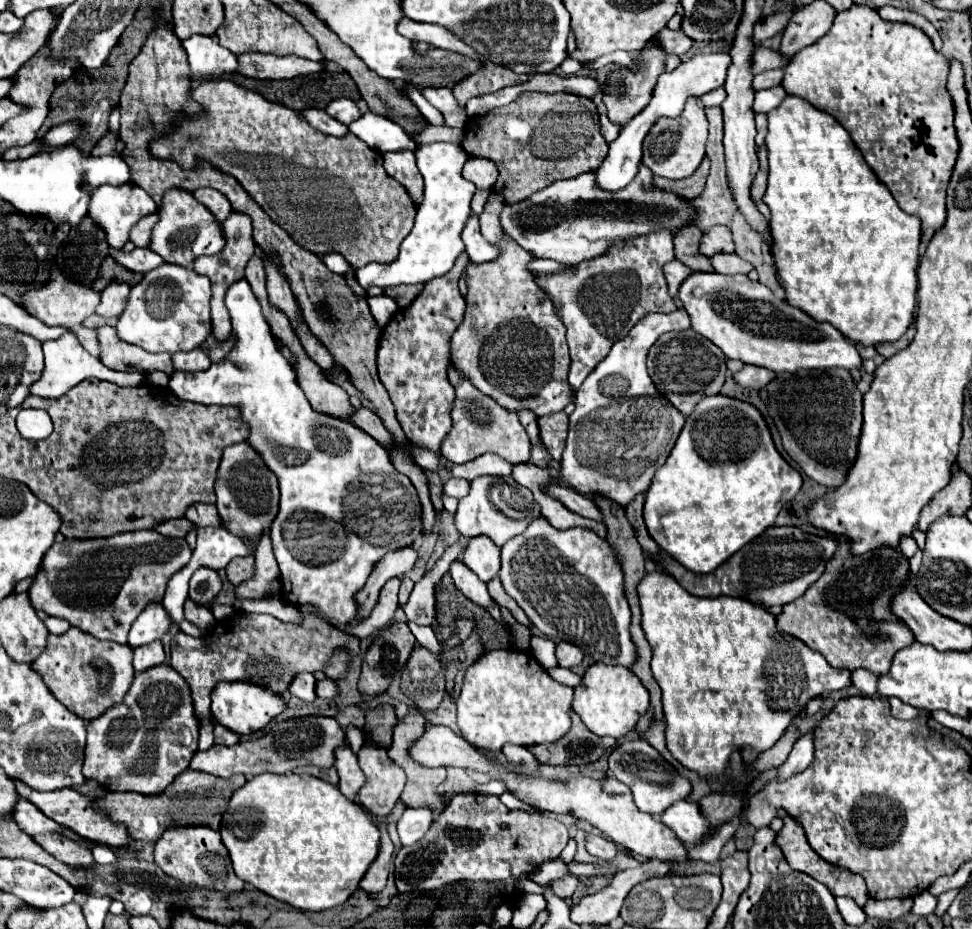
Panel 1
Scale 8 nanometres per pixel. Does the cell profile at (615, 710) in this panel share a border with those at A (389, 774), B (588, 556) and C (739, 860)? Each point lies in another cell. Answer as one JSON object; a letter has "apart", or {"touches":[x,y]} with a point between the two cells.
{"A":"apart","B":{"touches":[612,663]},"C":"apart"}

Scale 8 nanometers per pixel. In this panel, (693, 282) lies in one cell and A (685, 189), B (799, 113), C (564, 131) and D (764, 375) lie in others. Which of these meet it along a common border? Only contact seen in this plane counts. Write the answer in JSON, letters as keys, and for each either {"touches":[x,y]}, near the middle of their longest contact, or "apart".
{"A":"apart","B":{"touches":[820,321]},"C":"apart","D":{"touches":[761,366]}}

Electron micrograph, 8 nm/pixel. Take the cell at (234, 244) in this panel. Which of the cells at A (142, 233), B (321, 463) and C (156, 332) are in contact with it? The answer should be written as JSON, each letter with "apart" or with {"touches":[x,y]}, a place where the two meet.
{"A":"apart","B":{"touches":[225,303]},"C":{"touches":[210,295]}}

